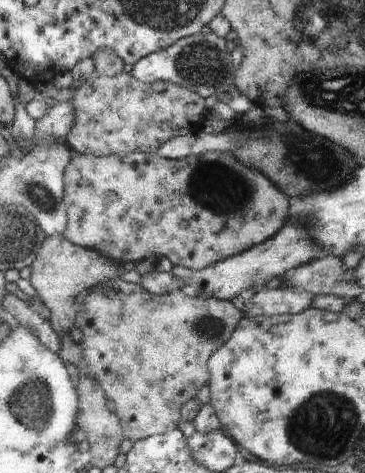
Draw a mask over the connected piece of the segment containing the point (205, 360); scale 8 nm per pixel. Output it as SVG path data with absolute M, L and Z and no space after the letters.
M122 279L104 283L107 286L102 291L86 297L77 318L77 326L83 332L85 369L102 383L115 408L119 409L125 438L137 442L151 436L173 433L184 420L185 404L198 397L200 390L210 384L212 375L209 362L213 354L233 337L241 325L243 312L232 299L190 297L182 289L159 295L140 283Z

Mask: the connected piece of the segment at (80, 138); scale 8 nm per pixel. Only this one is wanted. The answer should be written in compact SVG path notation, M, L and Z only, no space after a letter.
M129 72L115 77L100 75L91 78L70 101L74 101L77 108L77 125L65 141L76 153L99 157L127 155L138 150L138 146L144 152L156 152L172 138L202 131L204 122L212 116L206 106L206 98L198 91L170 81L145 83Z

